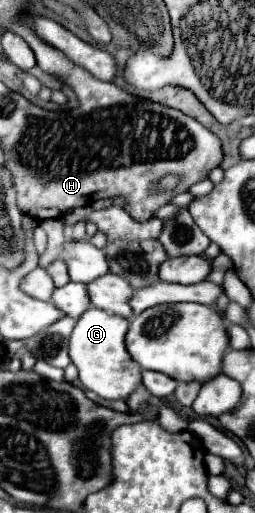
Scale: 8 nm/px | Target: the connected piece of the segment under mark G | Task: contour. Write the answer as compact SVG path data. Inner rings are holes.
M88 308L76 322L70 336L70 360L80 372L80 382L86 390L96 392L108 400L126 400L130 392L140 384L142 368L132 360L126 350L124 336L128 330L128 320L108 314L98 308Z

